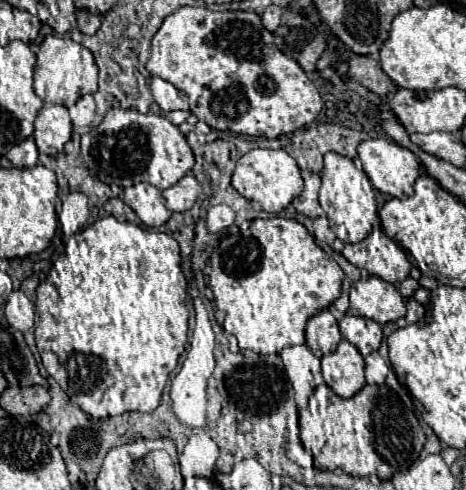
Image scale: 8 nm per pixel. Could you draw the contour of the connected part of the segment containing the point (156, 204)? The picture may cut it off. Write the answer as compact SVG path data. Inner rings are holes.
M134 184L130 188L124 188L124 202L138 214L138 218L150 226L162 226L172 212L164 204L162 190L154 188L152 184Z

